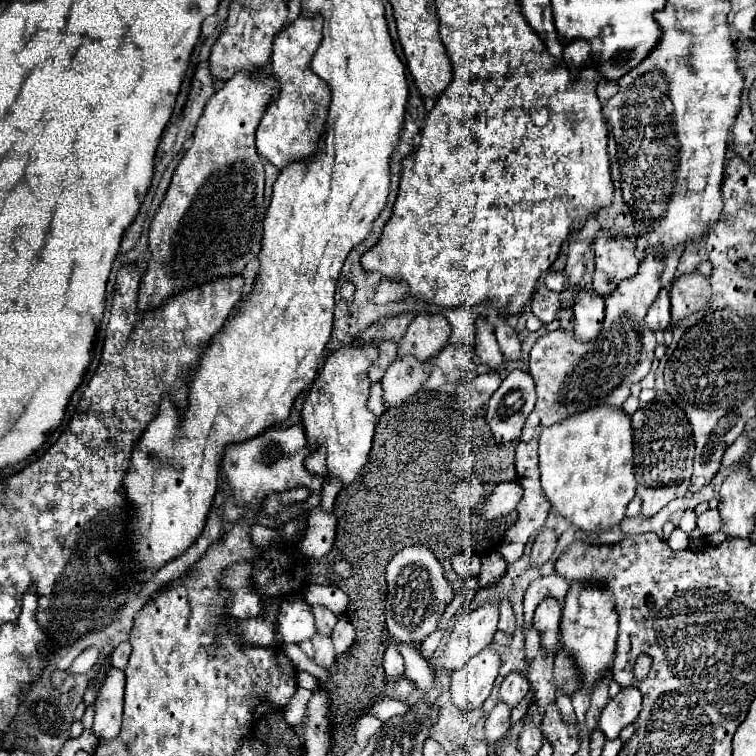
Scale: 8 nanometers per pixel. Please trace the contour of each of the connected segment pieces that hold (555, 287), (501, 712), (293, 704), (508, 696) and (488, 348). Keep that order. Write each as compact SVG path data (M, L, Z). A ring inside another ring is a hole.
M551 269L551 271L547 273L547 277L545 277L545 285L547 285L551 291L561 293L561 291L563 291L563 273Z
M497 703L491 709L491 713L485 721L485 727L483 727L489 743L495 743L497 739L501 739L505 735L505 731L509 729L509 715L511 715L511 709L507 709L507 705L503 705L503 703Z
M297 687L295 695L291 697L291 701L285 705L283 709L283 717L289 725L293 727L299 727L303 721L305 721L305 711L307 711L307 701L313 693L303 689L303 687Z
M513 671L503 679L503 683L499 687L499 701L507 703L511 709L515 709L519 705L519 701L527 695L527 691L529 691L529 681L525 679L525 675L519 671Z
M477 317L477 341L475 341L475 353L479 355L479 363L487 365L489 369L497 371L503 365L503 353L497 345L493 329L487 325L483 317Z

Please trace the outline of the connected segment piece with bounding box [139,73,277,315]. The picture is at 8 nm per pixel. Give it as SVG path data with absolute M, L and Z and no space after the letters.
M237 73L235 77L231 77L229 81L223 83L223 87L219 91L215 91L211 95L211 99L207 101L205 105L205 113L203 117L199 119L197 123L197 129L195 129L195 135L193 135L193 143L191 147L187 149L187 153L183 155L183 159L179 161L175 173L173 173L173 179L171 179L171 185L153 217L153 223L151 223L151 229L149 229L149 261L147 261L147 269L145 269L145 277L141 281L141 287L139 287L139 305L141 305L141 315L145 313L143 309L149 309L153 311L155 307L161 307L169 297L185 291L185 289L193 289L193 287L201 287L205 283L209 283L213 279L213 273L215 273L215 279L219 277L227 277L227 275L239 275L245 265L255 259L259 255L259 249L261 249L261 229L263 229L263 217L265 217L265 201L263 201L263 183L265 183L265 173L263 173L263 159L259 157L257 153L257 147L255 147L255 131L257 131L257 125L265 113L265 107L271 99L271 95L275 93L277 89L277 83L271 75L263 75L263 77L247 77L247 73Z

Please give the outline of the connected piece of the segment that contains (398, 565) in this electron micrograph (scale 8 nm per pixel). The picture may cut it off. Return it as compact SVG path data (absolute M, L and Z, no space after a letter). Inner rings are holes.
M411 545L401 549L387 563L387 599L385 599L385 617L391 637L401 643L413 643L425 639L437 629L437 621L445 607L453 599L453 589L443 575L443 567L437 557L425 545Z

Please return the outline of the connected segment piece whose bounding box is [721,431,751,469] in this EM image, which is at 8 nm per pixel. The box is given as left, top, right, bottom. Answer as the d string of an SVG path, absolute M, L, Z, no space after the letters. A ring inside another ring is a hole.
M743 431L741 433L741 437L725 451L725 455L723 455L723 463L721 463L721 469L725 469L725 467L729 467L731 463L735 463L735 461L739 461L743 455L745 455L745 451L749 449L749 443L751 443L751 439L749 439L749 431Z

